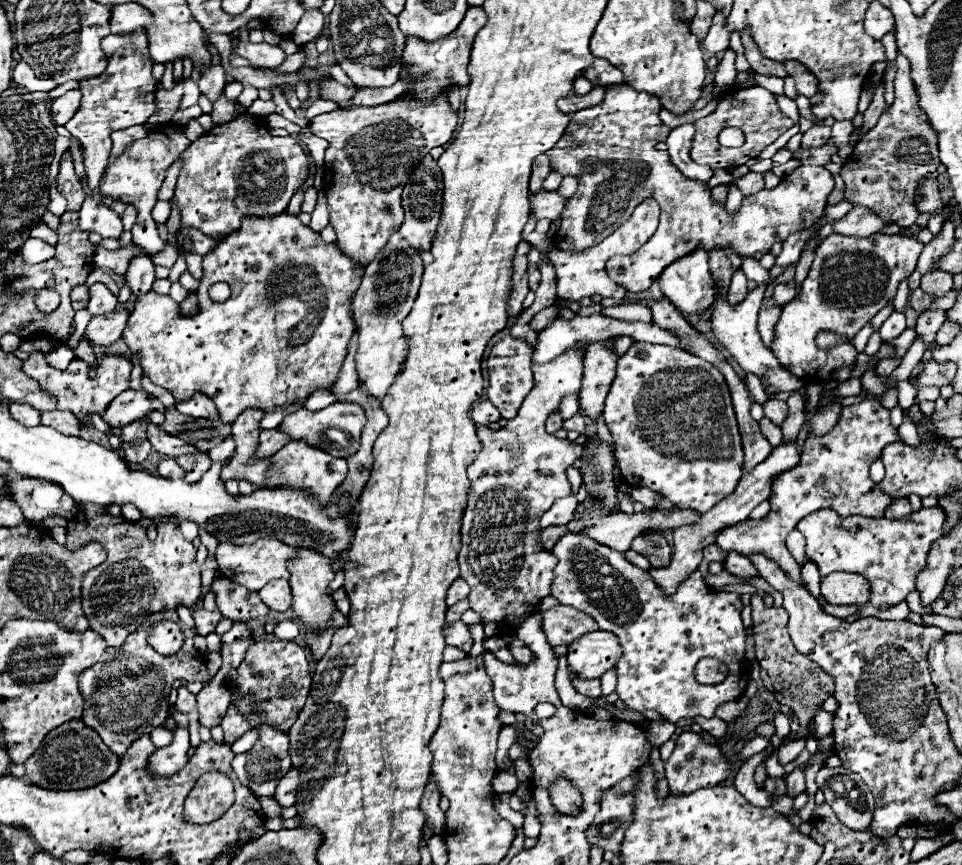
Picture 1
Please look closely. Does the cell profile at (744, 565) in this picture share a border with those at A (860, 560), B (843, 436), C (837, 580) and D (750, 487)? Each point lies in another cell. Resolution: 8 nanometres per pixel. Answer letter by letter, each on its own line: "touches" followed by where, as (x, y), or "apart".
A: apart
B: touches (739, 553)
C: apart
D: apart

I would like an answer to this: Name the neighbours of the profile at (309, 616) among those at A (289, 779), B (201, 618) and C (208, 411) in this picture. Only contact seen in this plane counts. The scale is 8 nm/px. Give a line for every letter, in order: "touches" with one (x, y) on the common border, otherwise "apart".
A: apart
B: apart
C: apart

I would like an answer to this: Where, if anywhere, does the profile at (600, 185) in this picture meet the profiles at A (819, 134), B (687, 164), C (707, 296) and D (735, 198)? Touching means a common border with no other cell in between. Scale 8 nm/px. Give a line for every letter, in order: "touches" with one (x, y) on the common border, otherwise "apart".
A: touches (815, 147)
B: touches (680, 171)
C: touches (680, 258)
D: touches (736, 210)

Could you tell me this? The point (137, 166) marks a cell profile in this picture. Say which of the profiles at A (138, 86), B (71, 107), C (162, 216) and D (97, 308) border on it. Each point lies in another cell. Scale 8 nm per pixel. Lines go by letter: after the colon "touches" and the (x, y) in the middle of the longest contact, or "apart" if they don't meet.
A: touches (103, 175)
B: apart
C: touches (151, 213)
D: apart

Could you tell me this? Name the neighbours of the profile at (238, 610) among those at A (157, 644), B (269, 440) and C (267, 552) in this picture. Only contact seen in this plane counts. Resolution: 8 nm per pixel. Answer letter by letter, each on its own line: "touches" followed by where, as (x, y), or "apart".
A: apart
B: apart
C: touches (237, 583)

